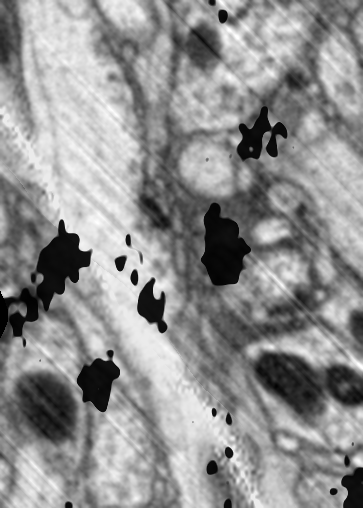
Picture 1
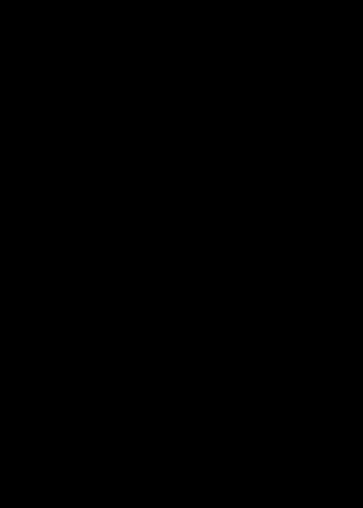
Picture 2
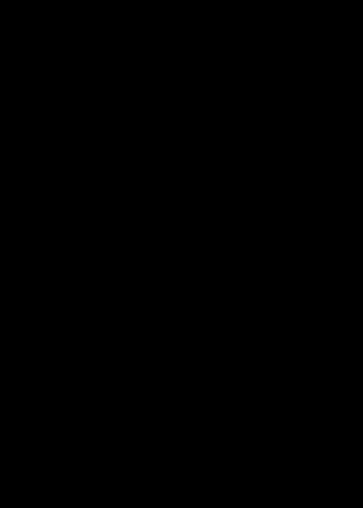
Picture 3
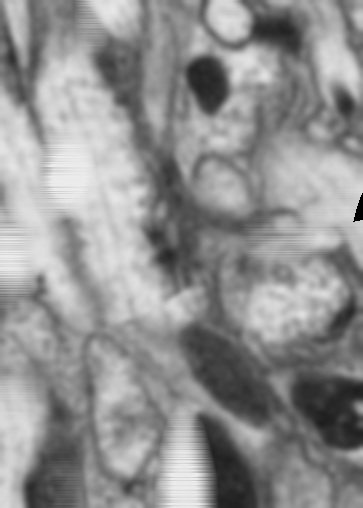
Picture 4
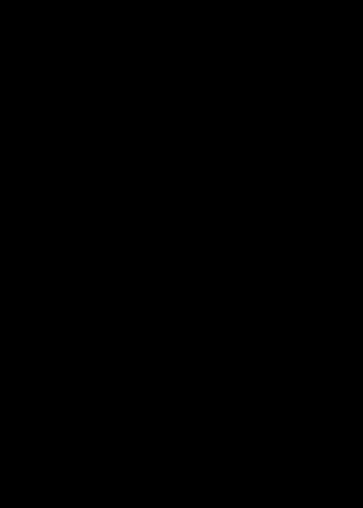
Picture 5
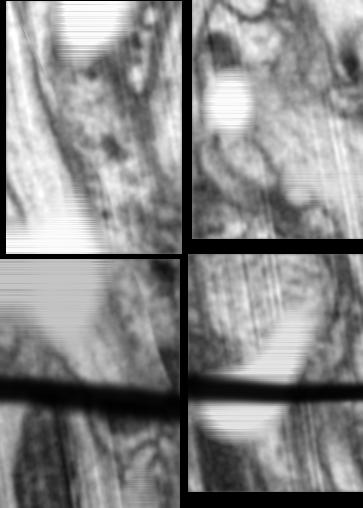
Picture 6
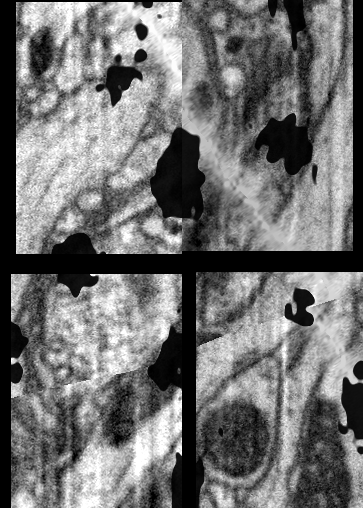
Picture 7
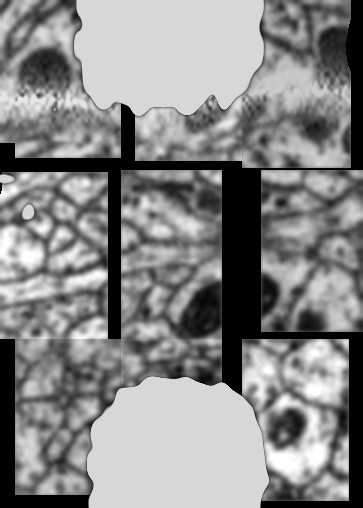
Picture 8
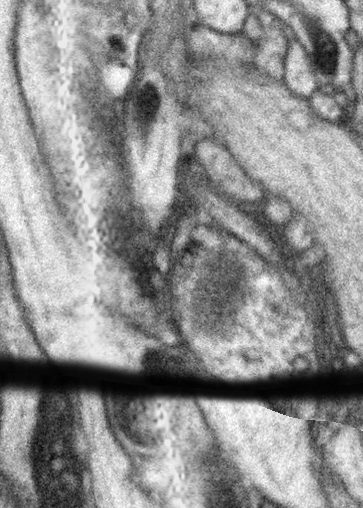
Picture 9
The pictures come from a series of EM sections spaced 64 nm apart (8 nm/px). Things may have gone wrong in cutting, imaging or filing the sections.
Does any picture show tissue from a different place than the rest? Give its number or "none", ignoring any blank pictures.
8

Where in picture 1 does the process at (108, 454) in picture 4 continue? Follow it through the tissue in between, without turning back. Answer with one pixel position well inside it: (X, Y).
(119, 461)

